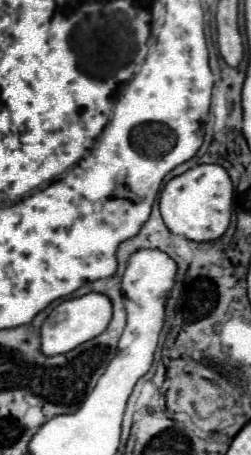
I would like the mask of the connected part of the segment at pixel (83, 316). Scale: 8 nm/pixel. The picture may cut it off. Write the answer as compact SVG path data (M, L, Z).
M90 292L80 298L64 300L60 306L56 306L48 314L48 318L44 320L44 324L40 328L40 352L44 356L66 354L70 350L74 350L76 346L102 334L106 330L110 318L112 318L112 302L108 302L108 298L104 298L104 294Z

